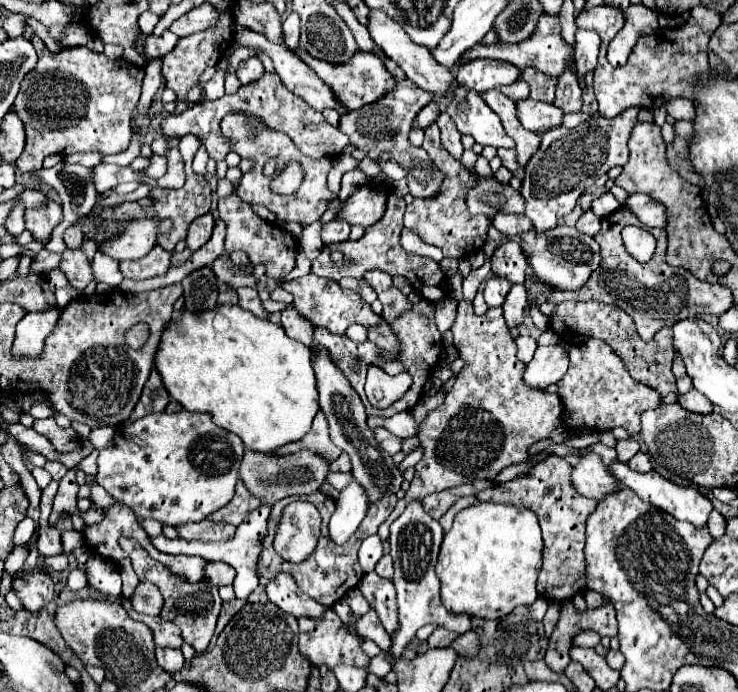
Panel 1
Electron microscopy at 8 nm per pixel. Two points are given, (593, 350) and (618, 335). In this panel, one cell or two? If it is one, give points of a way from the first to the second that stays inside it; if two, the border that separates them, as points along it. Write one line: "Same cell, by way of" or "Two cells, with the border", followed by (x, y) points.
Two cells, with the border (570, 347), (583, 345), (590, 339), (599, 339), (606, 342), (610, 349), (622, 360), (632, 379), (656, 390), (662, 397)

